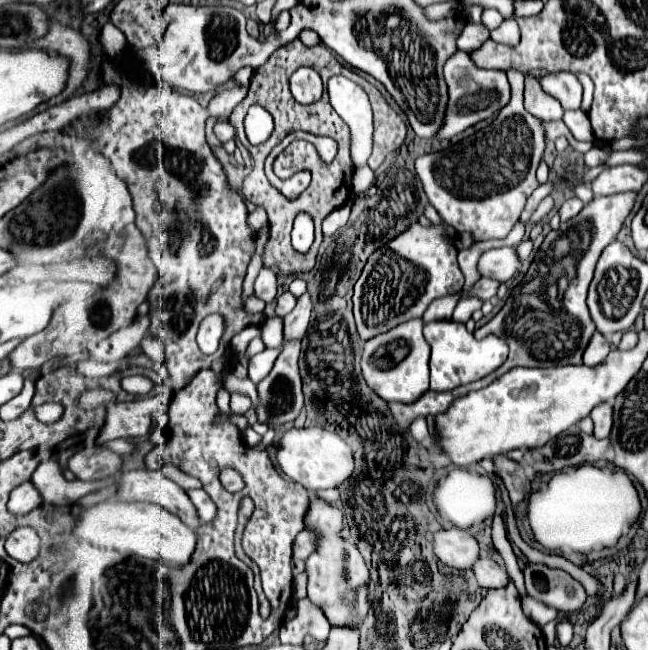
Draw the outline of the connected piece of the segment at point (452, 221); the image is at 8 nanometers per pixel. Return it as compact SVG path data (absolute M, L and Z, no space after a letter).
M514 68L506 72L512 84L512 100L490 126L448 150L424 154L416 160L416 174L424 184L430 204L446 224L456 228L456 232L470 232L474 242L506 238L518 222L528 196L540 186L536 168L546 148L542 122L522 106L524 74Z

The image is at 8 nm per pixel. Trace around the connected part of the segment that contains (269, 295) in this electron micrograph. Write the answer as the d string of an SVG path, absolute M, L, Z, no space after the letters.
M262 268L256 282L254 282L254 294L256 298L270 303L277 296L277 277L278 273L271 268Z

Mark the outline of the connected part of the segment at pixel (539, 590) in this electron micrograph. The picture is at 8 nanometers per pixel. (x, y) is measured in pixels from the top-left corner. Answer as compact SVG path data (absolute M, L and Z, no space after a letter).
M528 564L524 570L526 592L562 612L576 612L586 602L586 590L564 570L552 570L544 564Z

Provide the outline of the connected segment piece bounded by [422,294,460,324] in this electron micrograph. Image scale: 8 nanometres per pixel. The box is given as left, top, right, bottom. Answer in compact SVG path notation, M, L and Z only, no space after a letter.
M458 294L434 300L434 302L428 306L428 310L422 314L424 324L428 324L428 322L432 322L432 320L450 320L450 318L452 318L452 310L454 310L454 306L456 306L458 300L460 300Z

